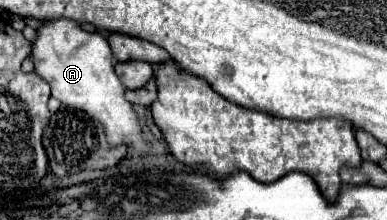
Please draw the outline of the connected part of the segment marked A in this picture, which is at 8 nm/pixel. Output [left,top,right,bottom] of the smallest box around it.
[29,20,151,154]

